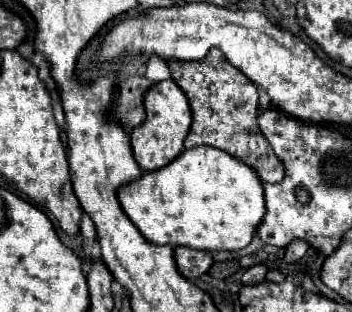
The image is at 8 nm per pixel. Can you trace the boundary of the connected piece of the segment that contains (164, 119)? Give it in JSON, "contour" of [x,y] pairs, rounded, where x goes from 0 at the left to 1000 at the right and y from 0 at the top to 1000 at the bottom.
{"contour":[[[494,253],[438,266],[415,292],[409,349],[415,349],[415,381],[403,401],[375,413],[369,465],[375,465],[381,510],[398,529],[398,542],[438,548],[438,542],[477,529],[523,478],[523,446],[545,394],[545,362],[540,362],[540,330],[534,330],[528,298],[517,298],[517,285],[494,266]]]}

